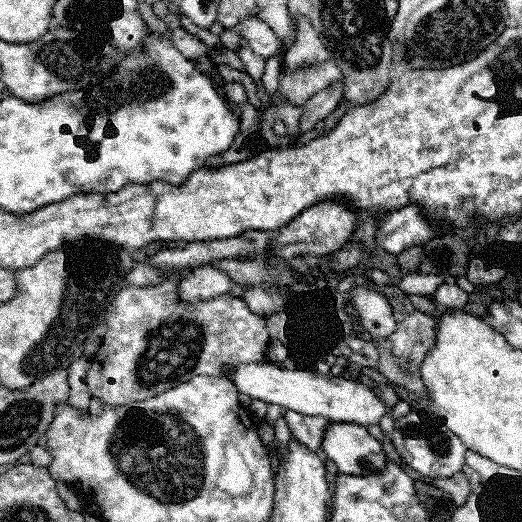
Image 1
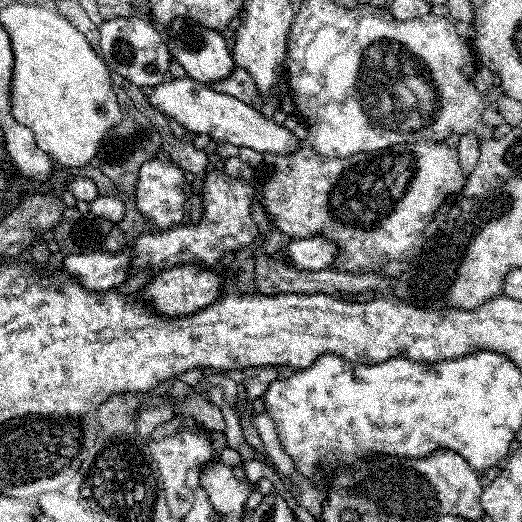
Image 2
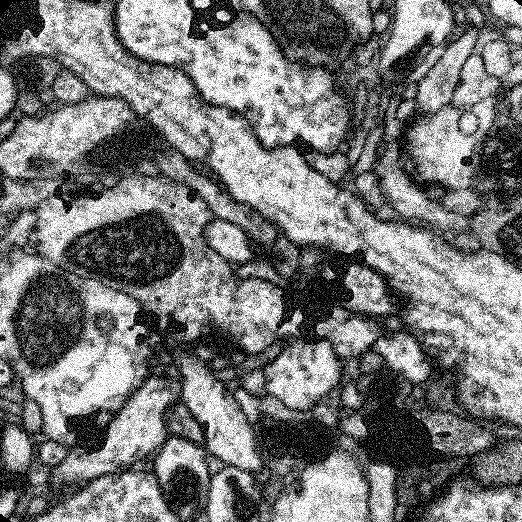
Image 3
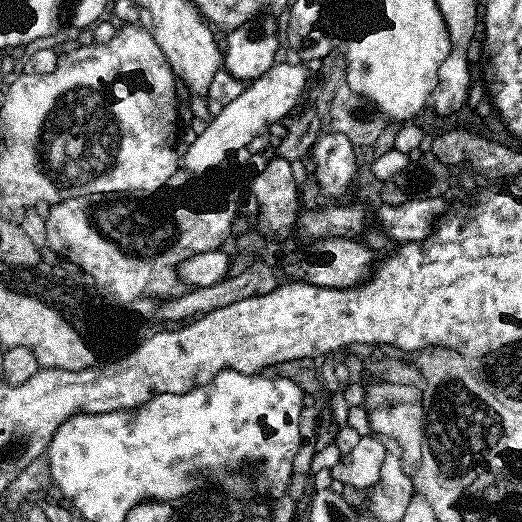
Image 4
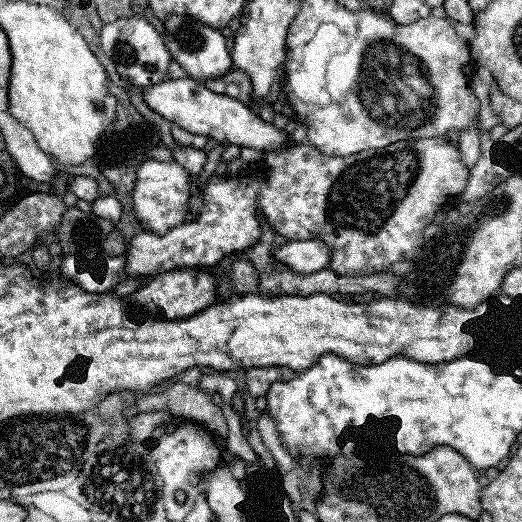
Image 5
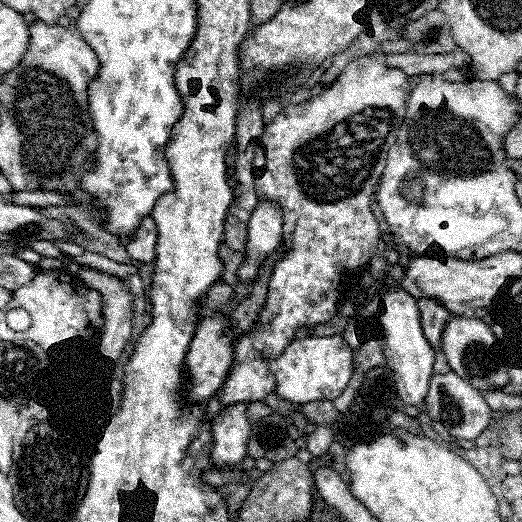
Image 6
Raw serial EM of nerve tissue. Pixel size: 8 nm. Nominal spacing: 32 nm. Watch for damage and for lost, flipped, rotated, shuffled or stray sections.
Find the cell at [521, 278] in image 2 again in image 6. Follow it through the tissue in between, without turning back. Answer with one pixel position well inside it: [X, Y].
[264, 3]

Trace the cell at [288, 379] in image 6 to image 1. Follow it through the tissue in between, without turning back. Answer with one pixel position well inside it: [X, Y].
[374, 314]

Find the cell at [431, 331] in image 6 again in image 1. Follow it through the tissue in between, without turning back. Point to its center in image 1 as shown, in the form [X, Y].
[308, 430]

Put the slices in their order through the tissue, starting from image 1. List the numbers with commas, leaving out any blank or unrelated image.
1, 4, 2, 5, 3, 6

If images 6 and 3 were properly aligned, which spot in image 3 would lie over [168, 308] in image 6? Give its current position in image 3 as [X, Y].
[358, 226]

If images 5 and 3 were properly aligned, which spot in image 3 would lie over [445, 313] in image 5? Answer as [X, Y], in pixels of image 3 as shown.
[146, 108]

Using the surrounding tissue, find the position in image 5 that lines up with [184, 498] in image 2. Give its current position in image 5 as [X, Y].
[184, 498]

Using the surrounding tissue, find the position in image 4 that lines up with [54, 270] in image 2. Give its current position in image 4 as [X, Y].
[460, 206]

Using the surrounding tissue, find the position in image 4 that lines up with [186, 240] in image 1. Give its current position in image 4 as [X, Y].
[204, 316]

